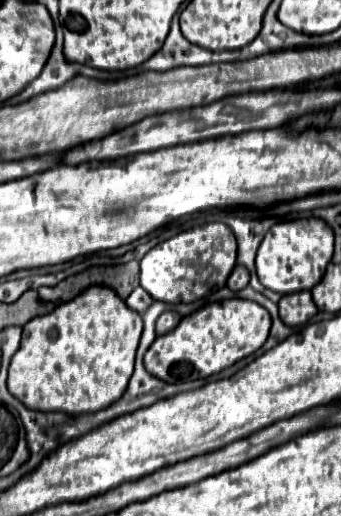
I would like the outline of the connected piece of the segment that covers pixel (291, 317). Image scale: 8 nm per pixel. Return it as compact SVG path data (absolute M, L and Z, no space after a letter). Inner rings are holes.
M311 292L285 294L279 300L279 316L287 326L301 326L317 314L317 306L311 298Z

